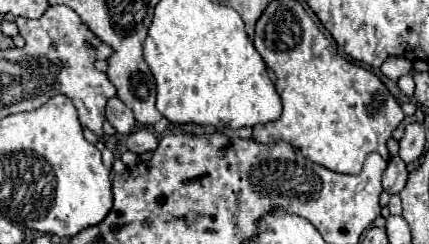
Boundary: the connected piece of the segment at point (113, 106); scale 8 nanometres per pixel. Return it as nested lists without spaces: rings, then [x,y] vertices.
[[[111,97],[107,101],[107,121],[115,127],[117,133],[121,135],[129,135],[135,129],[135,117],[133,111],[123,105],[117,97]]]

